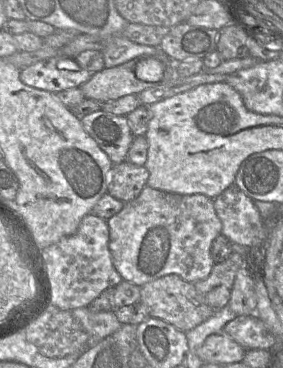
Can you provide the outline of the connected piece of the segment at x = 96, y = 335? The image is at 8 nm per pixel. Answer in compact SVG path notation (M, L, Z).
M84 307L73 309L70 312L88 333L88 347L90 348L122 326L112 311L91 312Z

